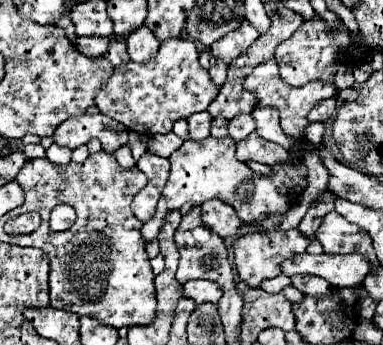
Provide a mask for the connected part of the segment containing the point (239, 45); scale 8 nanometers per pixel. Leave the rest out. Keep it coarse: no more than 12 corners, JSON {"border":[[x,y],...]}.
{"border":[[243,19],[239,29],[211,45],[211,53],[231,63],[257,37],[257,29]]}

